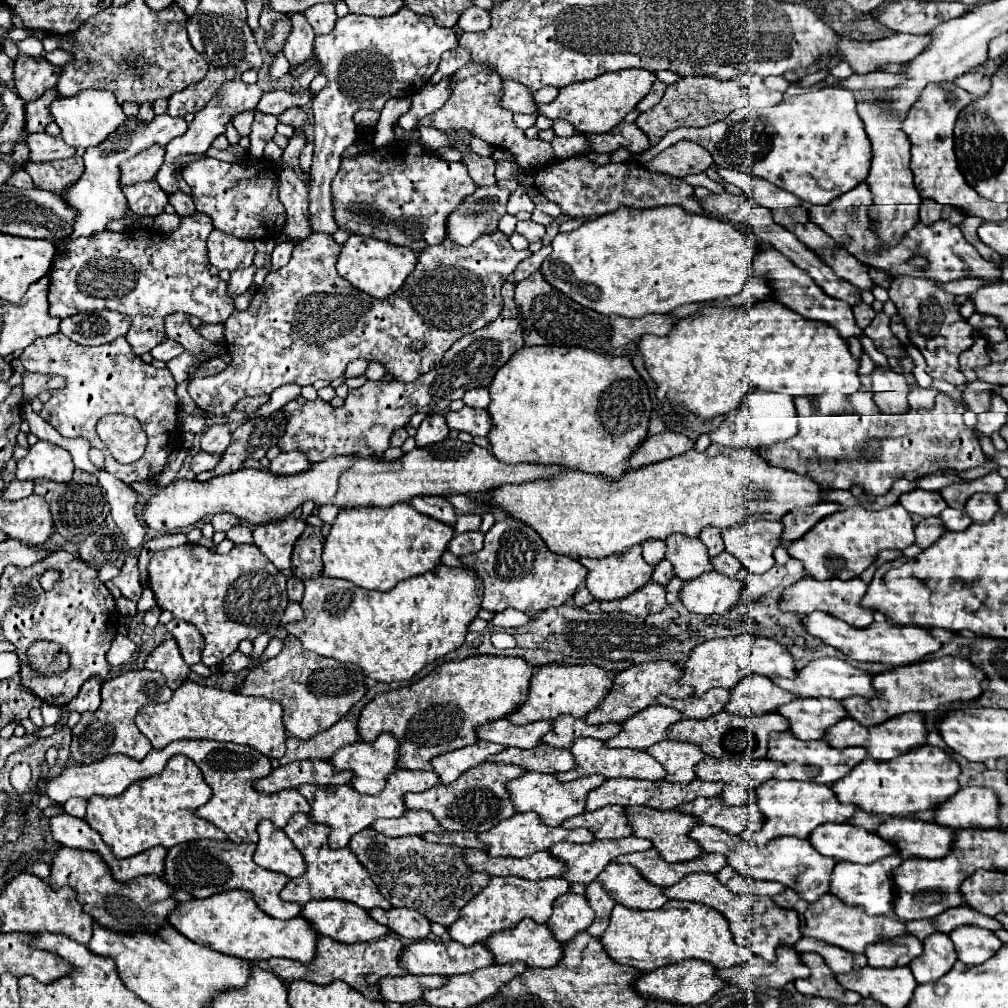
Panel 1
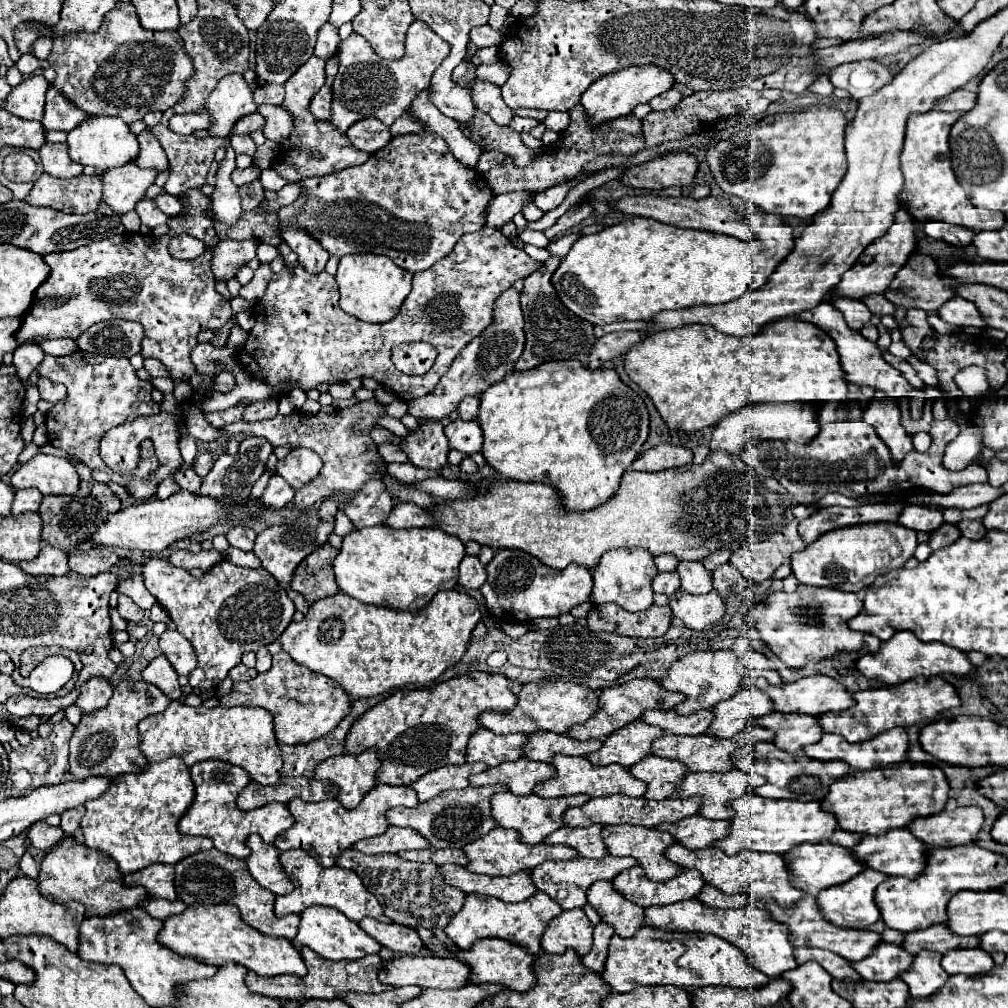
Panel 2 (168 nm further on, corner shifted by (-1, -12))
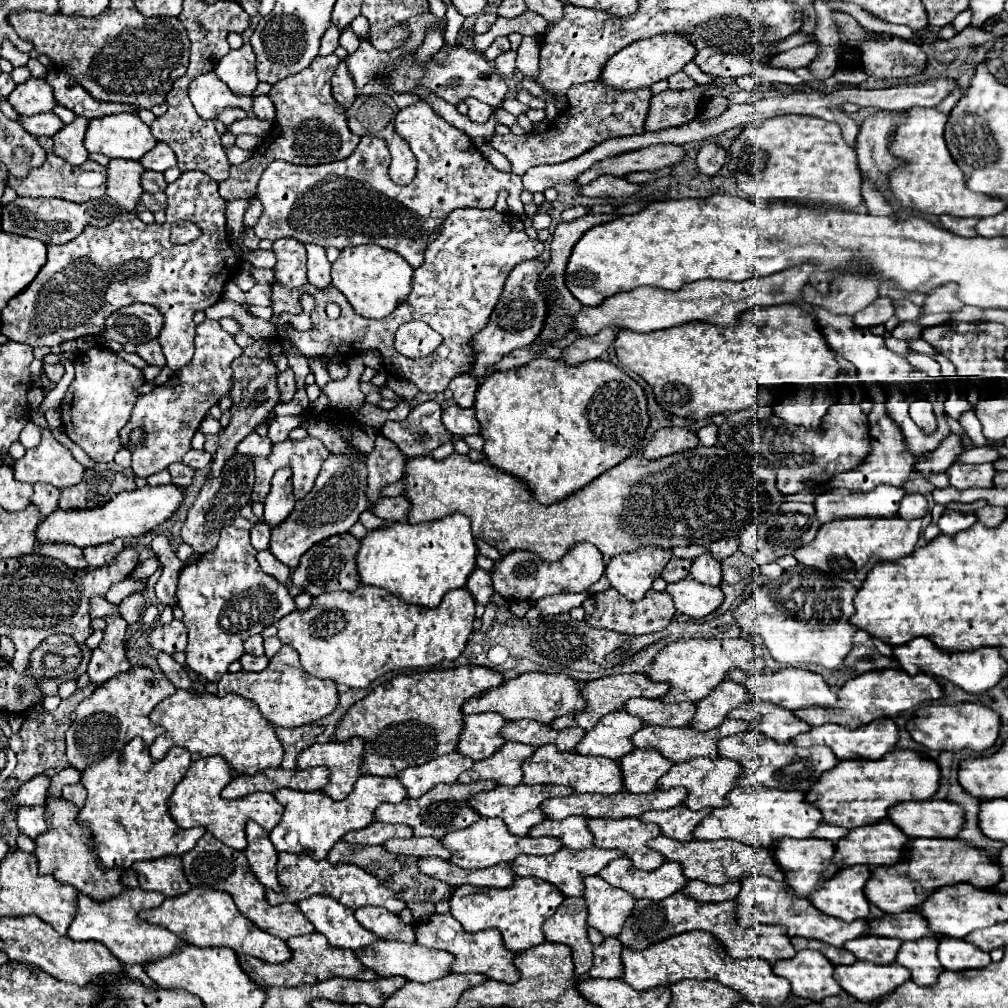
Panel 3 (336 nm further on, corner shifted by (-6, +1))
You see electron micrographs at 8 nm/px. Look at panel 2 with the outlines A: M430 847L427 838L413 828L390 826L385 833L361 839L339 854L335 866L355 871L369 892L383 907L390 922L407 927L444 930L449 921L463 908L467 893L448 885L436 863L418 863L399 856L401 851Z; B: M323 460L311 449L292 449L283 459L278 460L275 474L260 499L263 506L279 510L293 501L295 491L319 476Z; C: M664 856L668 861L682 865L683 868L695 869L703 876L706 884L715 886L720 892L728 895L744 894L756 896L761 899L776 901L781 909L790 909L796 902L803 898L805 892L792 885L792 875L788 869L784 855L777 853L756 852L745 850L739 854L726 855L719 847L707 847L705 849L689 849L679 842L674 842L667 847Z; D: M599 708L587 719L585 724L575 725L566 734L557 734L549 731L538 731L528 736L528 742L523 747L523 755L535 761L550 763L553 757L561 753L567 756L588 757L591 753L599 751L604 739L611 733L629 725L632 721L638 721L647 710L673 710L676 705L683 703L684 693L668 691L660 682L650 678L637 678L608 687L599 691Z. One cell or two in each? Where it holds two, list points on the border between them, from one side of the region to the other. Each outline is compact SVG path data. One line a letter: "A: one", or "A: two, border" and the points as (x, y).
A: two, border (352, 848), (354, 847), (367, 854), (389, 852), (397, 854)
B: two, border (275, 474), (279, 474), (295, 490)
C: one
D: two, border (566, 734), (578, 739), (599, 738), (602, 741)

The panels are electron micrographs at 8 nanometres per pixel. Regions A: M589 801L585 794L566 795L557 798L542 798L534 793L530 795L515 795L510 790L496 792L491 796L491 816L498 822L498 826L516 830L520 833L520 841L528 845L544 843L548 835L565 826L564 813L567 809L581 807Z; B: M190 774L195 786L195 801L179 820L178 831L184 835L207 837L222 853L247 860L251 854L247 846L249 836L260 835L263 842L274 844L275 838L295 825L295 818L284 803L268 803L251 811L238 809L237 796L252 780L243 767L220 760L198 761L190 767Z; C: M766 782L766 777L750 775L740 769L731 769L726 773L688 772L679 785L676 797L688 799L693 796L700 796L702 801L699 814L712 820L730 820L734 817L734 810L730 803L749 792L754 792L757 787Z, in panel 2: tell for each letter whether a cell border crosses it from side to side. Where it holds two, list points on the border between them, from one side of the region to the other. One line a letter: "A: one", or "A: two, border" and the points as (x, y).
A: one
B: one
C: one

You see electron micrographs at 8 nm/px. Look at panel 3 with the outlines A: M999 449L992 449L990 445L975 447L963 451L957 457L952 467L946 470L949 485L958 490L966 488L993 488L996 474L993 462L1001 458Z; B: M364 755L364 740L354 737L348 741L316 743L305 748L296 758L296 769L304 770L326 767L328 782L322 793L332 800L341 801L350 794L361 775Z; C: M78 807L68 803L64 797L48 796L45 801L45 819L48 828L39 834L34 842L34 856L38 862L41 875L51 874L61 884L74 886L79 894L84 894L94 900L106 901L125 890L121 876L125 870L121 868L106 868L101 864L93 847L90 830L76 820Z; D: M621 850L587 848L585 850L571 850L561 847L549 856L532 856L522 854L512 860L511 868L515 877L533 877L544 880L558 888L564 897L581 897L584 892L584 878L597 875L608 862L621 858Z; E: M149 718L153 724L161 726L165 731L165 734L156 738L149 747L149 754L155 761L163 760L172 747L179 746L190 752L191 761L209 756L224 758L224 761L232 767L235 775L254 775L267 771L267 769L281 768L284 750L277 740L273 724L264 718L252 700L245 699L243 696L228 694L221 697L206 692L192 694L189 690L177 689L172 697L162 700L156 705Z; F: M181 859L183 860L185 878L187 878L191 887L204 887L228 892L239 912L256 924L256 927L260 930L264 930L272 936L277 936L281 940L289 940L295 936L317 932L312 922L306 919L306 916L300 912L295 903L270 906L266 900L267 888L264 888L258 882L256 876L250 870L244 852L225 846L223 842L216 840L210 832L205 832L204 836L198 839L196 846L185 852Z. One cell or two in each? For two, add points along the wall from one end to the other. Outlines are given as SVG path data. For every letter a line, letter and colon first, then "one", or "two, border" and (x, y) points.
A: two, border (954, 463), (974, 465), (990, 462), (992, 464)
B: one
C: one
D: one
E: one
F: one

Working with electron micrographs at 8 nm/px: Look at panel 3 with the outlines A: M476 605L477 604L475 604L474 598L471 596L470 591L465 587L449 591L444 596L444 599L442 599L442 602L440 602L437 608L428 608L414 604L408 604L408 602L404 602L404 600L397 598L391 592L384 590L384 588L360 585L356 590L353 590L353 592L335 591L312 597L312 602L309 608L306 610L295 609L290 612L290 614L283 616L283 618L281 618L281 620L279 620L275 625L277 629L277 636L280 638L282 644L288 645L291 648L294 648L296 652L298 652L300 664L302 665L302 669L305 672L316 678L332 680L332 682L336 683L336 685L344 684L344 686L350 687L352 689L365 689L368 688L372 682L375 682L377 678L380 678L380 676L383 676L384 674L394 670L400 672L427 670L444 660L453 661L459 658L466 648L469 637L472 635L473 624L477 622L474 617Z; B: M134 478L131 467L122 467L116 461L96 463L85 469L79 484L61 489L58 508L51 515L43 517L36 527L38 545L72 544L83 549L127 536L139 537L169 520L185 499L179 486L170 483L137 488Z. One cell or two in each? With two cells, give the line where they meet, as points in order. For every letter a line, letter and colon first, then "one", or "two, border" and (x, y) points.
A: one
B: two, border (136, 488), (120, 491), (97, 507), (70, 510), (58, 508)

